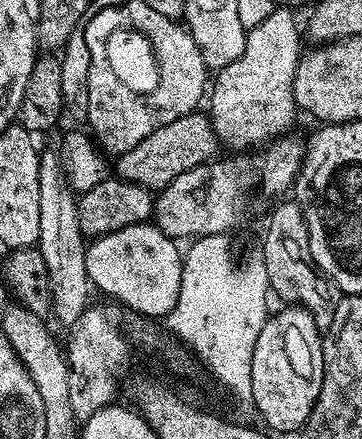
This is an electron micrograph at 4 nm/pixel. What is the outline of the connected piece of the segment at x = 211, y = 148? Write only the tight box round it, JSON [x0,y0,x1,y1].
[113,112,221,192]

